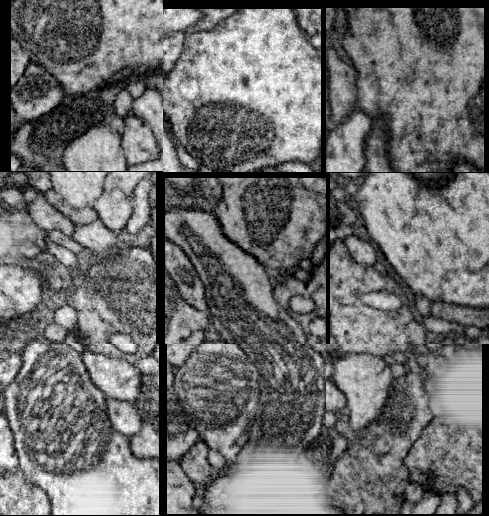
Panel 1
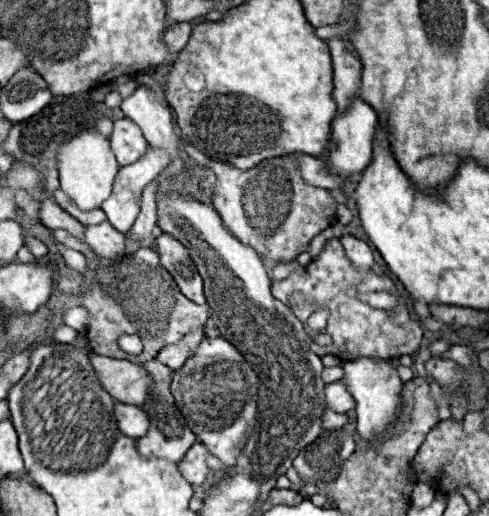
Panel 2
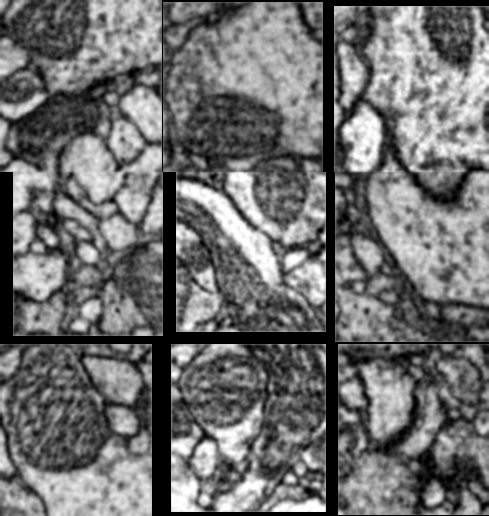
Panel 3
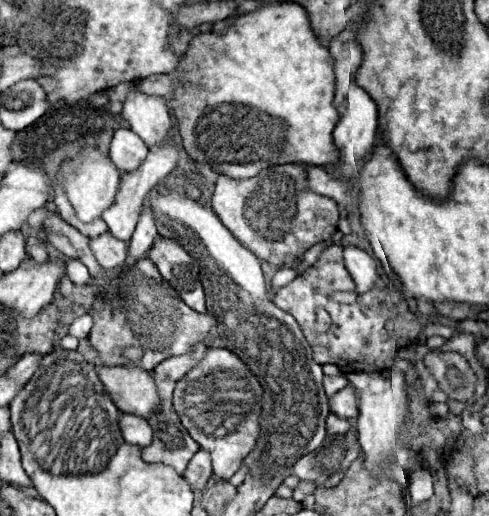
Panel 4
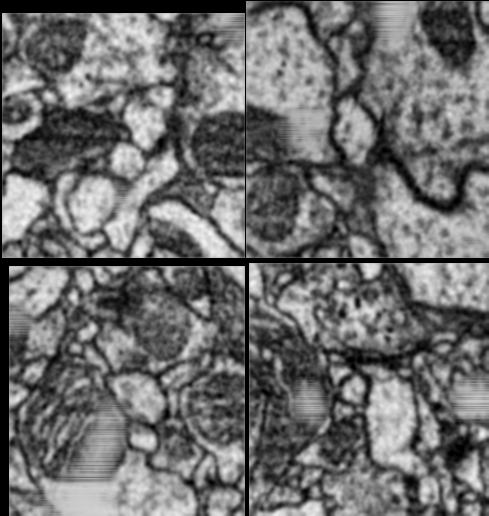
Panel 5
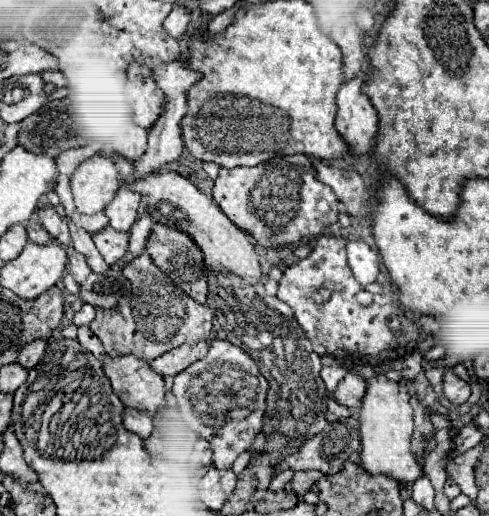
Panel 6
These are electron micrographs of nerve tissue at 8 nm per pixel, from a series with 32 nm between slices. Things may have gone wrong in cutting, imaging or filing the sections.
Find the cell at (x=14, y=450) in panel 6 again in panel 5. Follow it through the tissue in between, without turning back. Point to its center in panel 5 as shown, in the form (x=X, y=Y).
(x=16, y=475)

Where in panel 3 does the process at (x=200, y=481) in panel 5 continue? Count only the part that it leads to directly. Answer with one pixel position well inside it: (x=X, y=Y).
(x=204, y=461)

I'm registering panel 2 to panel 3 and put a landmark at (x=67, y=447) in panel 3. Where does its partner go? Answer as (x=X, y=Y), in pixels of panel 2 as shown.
(x=78, y=448)

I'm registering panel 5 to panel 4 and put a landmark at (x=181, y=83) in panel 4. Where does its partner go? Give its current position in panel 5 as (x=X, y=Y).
(x=179, y=94)

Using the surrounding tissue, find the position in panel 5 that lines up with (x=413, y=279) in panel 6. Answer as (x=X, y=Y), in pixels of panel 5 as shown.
(x=419, y=276)

